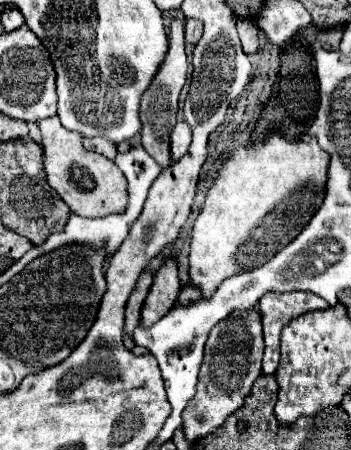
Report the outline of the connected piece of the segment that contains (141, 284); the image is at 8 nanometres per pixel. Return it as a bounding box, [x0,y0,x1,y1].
[124,272,152,336]

